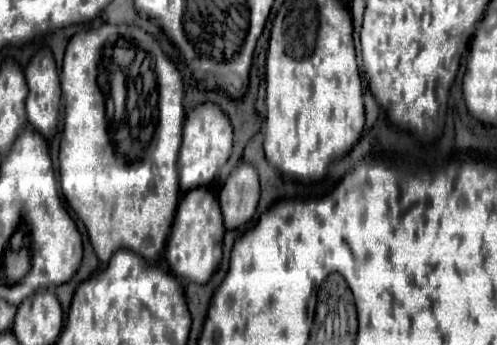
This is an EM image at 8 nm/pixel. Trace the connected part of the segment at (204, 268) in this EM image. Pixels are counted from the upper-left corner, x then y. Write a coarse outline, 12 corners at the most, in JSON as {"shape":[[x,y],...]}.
{"shape":[[205,187],[183,193],[165,253],[199,285],[221,261],[223,215]]}

